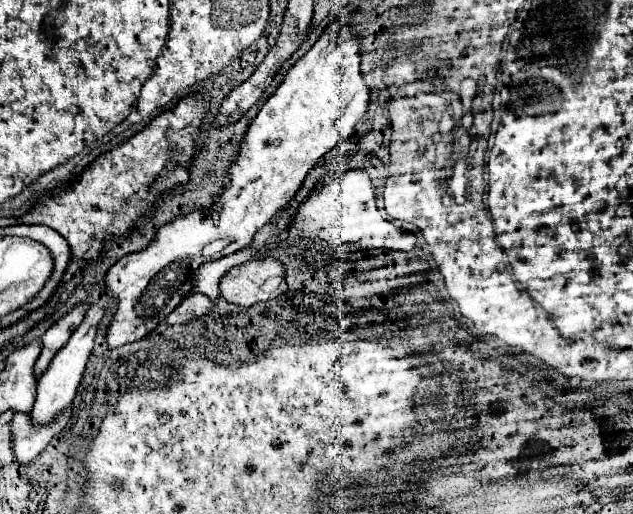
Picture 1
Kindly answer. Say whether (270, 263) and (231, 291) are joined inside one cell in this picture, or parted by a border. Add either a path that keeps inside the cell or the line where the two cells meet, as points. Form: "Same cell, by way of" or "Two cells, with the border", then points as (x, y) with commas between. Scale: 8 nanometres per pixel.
Same cell, by way of (243, 277)

